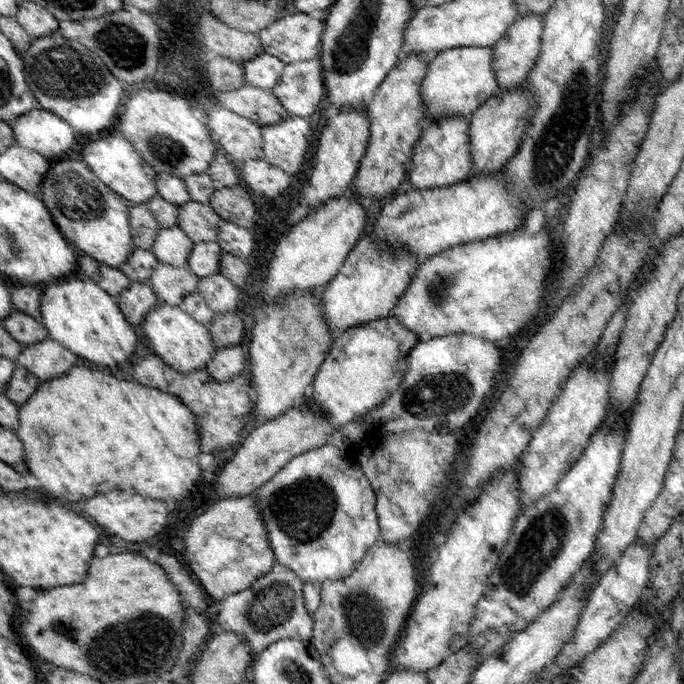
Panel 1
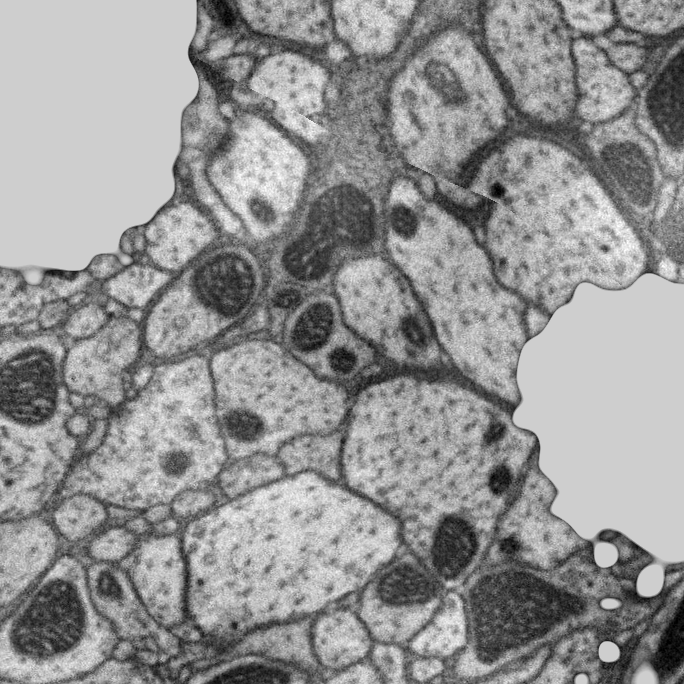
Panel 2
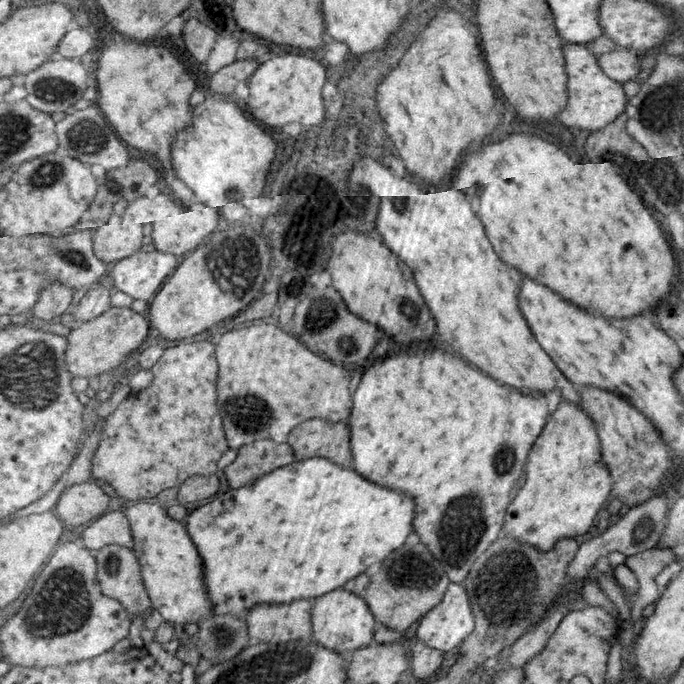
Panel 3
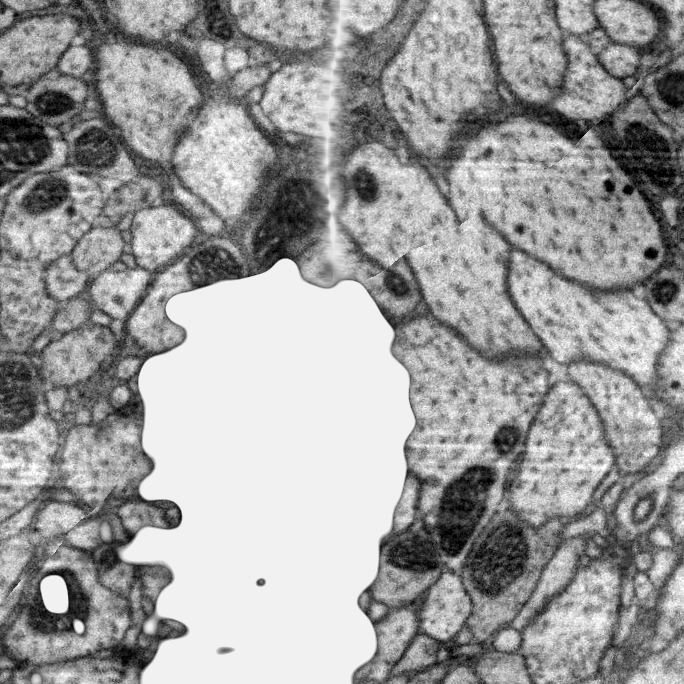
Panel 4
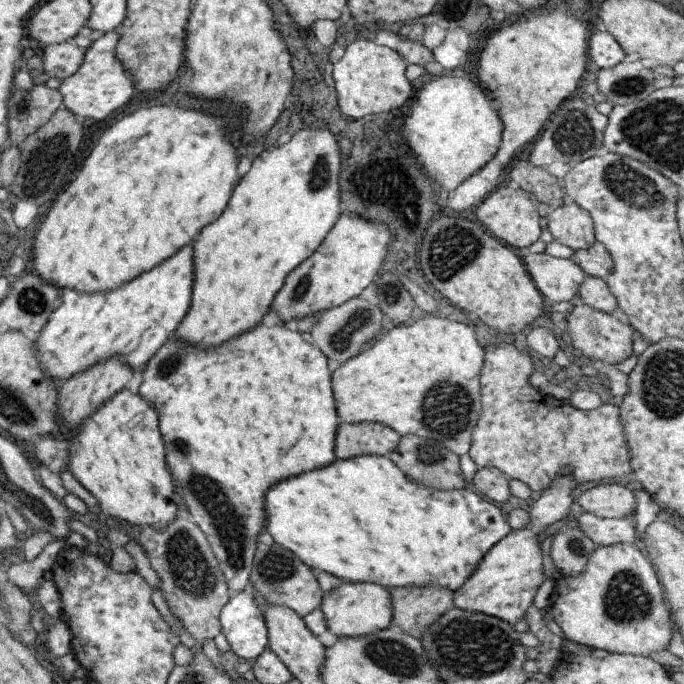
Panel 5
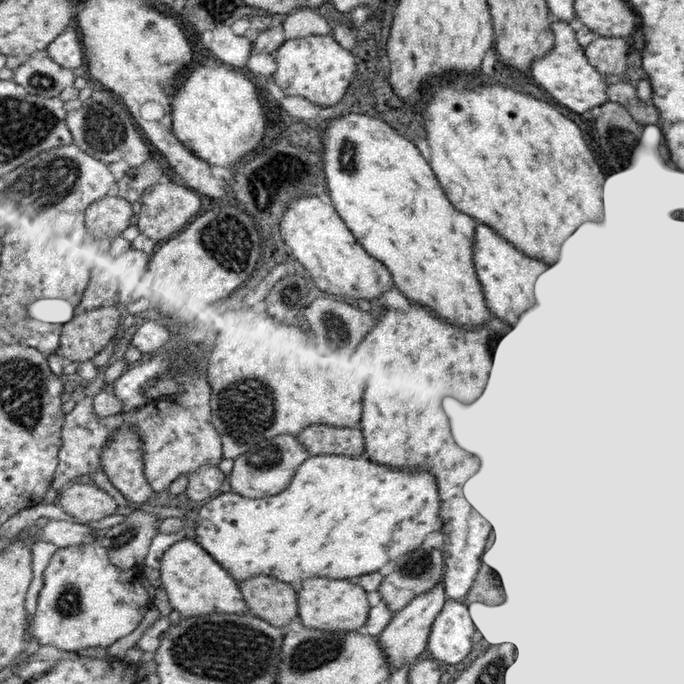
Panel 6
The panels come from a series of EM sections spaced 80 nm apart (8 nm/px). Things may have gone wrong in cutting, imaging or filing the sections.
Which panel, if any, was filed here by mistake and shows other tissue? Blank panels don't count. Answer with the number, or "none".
1

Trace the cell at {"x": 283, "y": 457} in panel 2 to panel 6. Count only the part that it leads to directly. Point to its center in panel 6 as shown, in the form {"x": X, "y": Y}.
{"x": 321, "y": 441}

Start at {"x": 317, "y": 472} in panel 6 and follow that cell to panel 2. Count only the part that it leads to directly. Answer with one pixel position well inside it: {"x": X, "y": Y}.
{"x": 289, "y": 551}

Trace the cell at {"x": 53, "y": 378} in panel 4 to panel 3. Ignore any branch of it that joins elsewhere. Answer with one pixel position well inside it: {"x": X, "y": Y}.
{"x": 98, "y": 348}

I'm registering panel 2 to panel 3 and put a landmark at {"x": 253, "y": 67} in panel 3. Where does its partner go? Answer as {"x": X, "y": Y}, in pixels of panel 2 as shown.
{"x": 256, "y": 56}

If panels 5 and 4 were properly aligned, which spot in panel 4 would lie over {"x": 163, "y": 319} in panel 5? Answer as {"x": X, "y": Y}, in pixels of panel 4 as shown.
{"x": 530, "y": 303}

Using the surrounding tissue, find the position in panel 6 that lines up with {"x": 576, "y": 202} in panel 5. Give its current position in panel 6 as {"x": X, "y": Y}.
{"x": 99, "y": 199}

